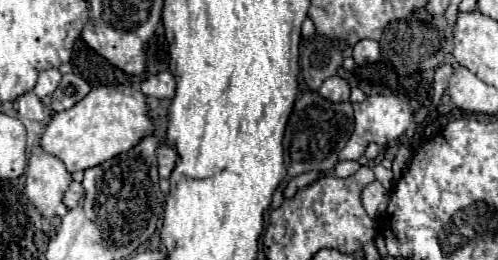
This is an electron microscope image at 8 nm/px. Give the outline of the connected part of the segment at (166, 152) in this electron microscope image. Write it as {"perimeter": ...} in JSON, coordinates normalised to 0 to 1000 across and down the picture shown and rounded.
{"perimeter":[[[323,554],[315,569],[315,631],[319,631],[319,677],[323,685],[339,685],[347,638],[351,638],[351,615],[355,615],[355,585],[335,562],[335,554]]]}

